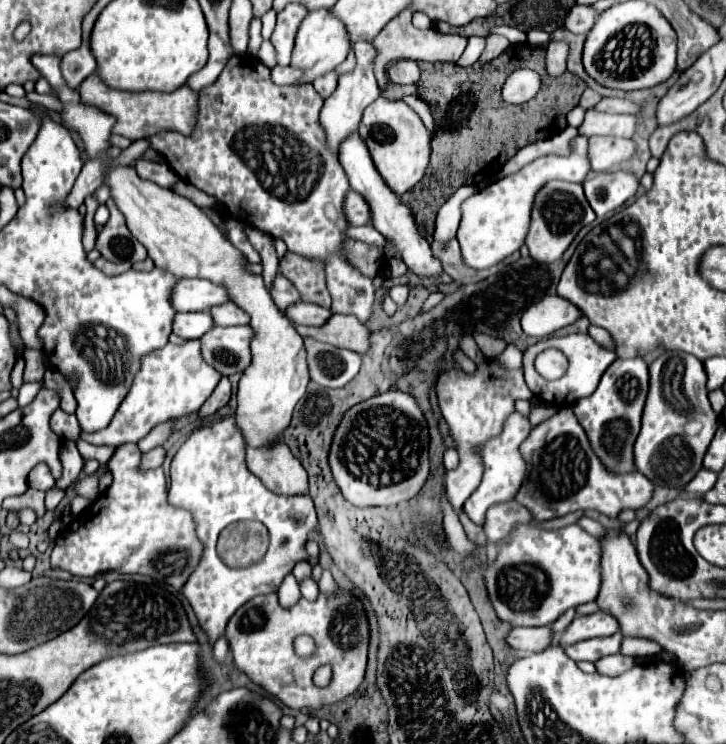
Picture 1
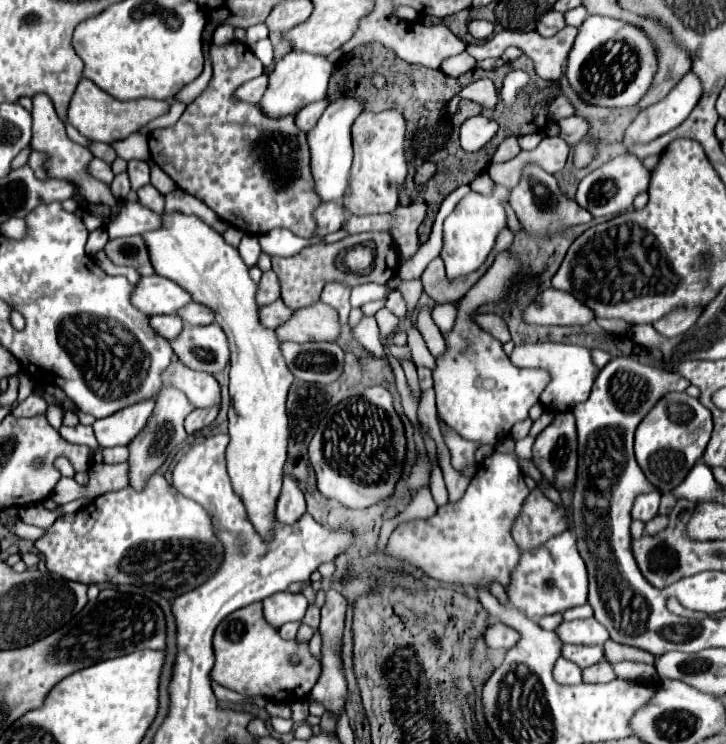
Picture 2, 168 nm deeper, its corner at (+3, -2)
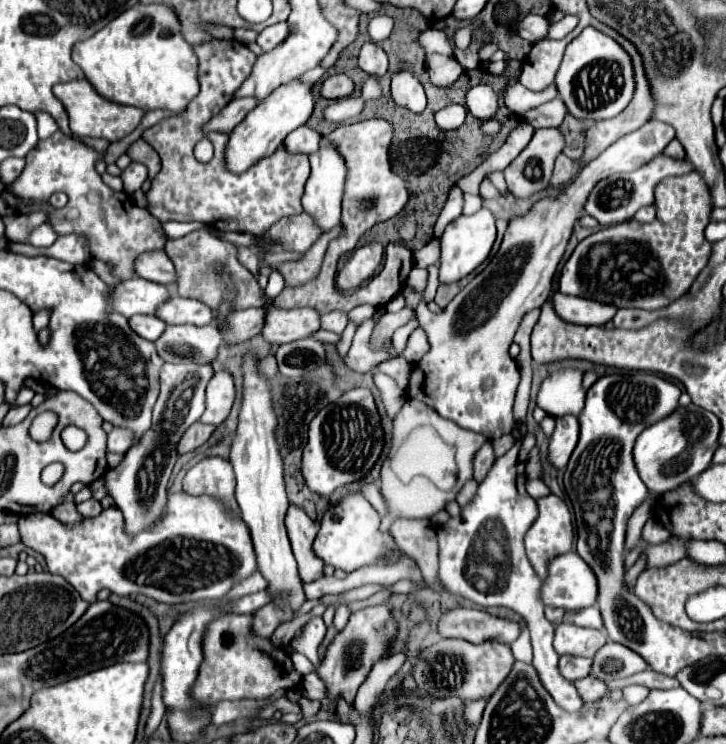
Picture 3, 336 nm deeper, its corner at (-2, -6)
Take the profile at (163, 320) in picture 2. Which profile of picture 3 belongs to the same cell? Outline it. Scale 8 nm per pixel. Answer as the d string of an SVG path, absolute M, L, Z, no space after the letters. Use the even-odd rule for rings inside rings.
M135 315L129 319L129 325L133 327L133 331L137 335L141 335L149 341L157 341L163 335L163 331L167 329L167 323L155 315Z

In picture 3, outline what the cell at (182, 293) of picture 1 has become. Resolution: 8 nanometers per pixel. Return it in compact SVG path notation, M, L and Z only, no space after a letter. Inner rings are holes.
M135 277L111 287L111 297L113 309L125 317L155 315L157 309L169 301L171 291L165 285Z

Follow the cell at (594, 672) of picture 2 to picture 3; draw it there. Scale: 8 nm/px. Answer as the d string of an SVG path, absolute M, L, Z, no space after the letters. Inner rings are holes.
M585 677L581 681L575 681L577 691L581 691L583 701L597 701L603 695L607 695L607 683L597 677Z

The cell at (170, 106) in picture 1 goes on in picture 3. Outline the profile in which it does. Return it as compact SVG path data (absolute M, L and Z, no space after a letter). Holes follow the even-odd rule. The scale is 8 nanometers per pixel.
M79 79L79 81L69 81L69 83L61 83L57 87L53 87L53 93L57 95L57 99L65 105L67 113L69 113L69 127L75 135L81 137L103 137L107 141L121 141L125 135L129 135L143 119L145 111L137 109L137 107L129 107L129 105L119 105L113 101L107 101L105 97L101 97L95 87L87 81L87 79Z

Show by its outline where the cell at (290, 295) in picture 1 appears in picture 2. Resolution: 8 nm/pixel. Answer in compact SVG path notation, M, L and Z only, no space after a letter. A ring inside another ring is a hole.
M266 271L258 283L256 291L256 303L258 305L268 305L280 297L280 283L274 271Z

